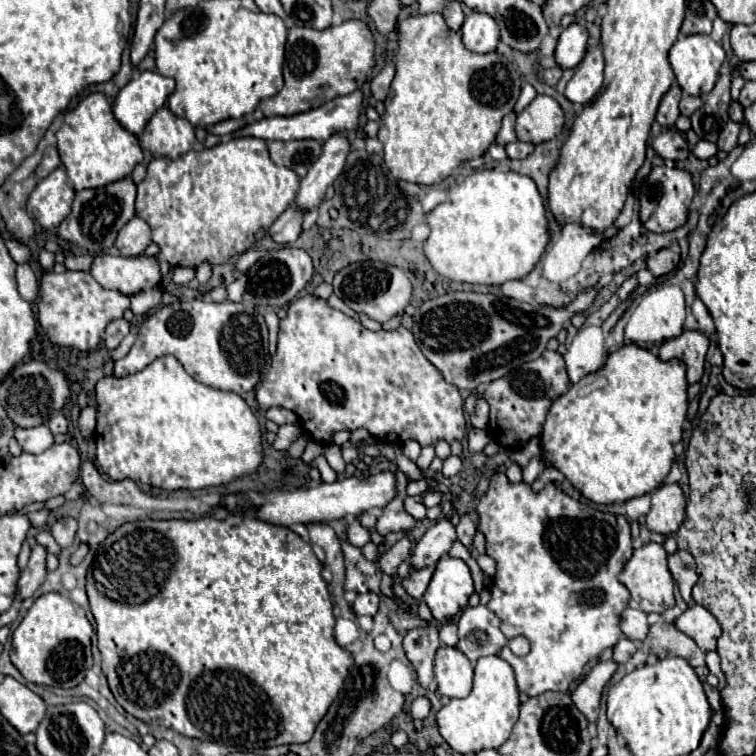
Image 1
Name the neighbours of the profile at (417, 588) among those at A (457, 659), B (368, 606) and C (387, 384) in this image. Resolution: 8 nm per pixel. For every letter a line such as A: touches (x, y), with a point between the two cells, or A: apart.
A: apart
B: apart
C: apart

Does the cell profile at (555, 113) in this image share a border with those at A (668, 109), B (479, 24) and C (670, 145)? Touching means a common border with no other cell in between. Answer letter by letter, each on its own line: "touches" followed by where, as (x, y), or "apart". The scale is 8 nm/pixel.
A: apart
B: apart
C: apart

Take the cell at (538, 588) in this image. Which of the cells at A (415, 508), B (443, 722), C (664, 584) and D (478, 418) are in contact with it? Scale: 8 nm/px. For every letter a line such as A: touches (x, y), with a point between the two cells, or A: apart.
A: apart
B: touches (512, 670)
C: touches (621, 581)
D: apart

